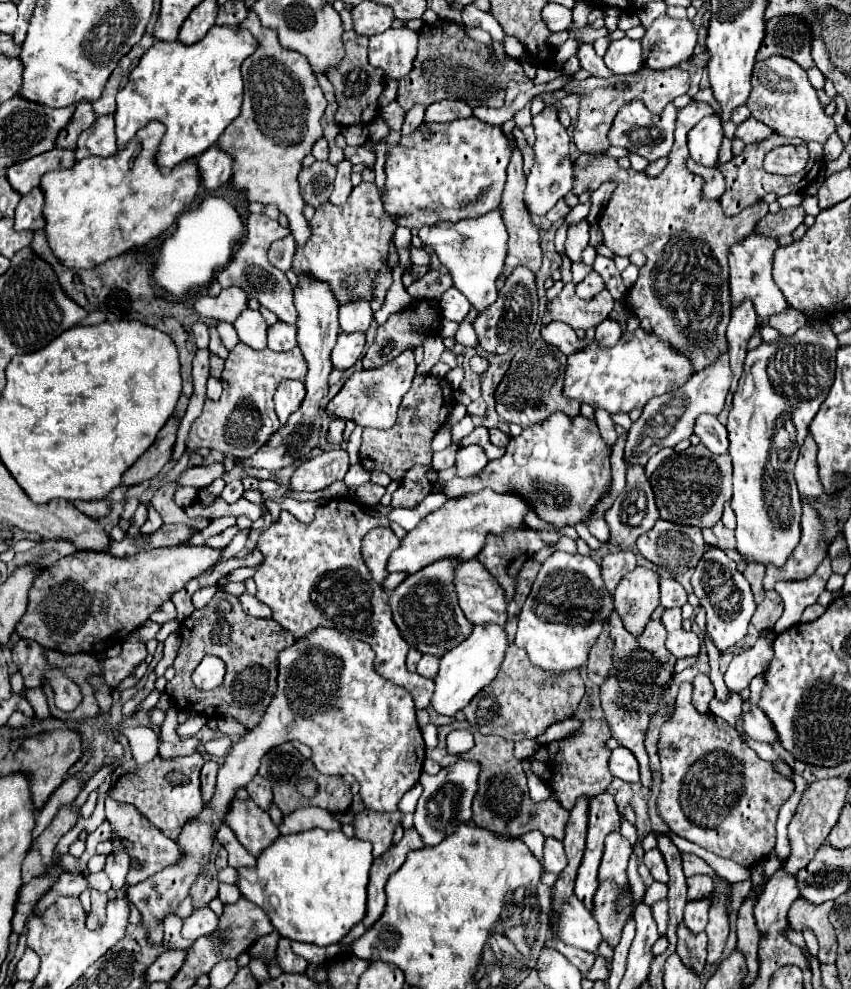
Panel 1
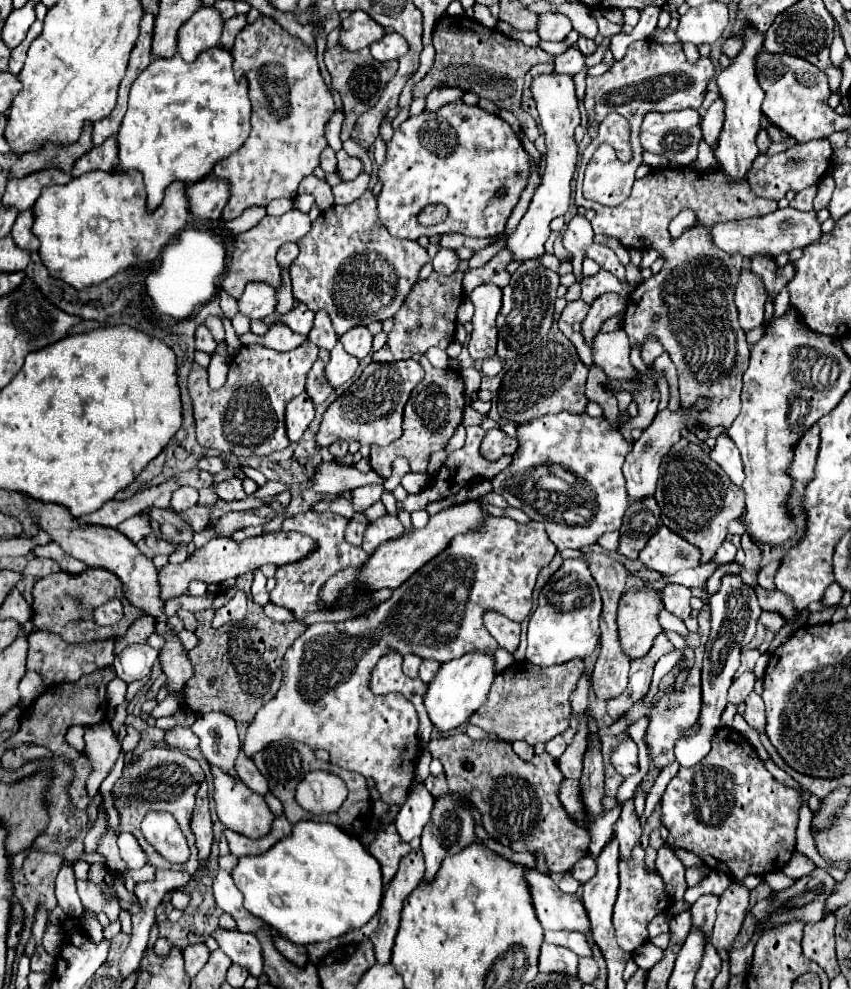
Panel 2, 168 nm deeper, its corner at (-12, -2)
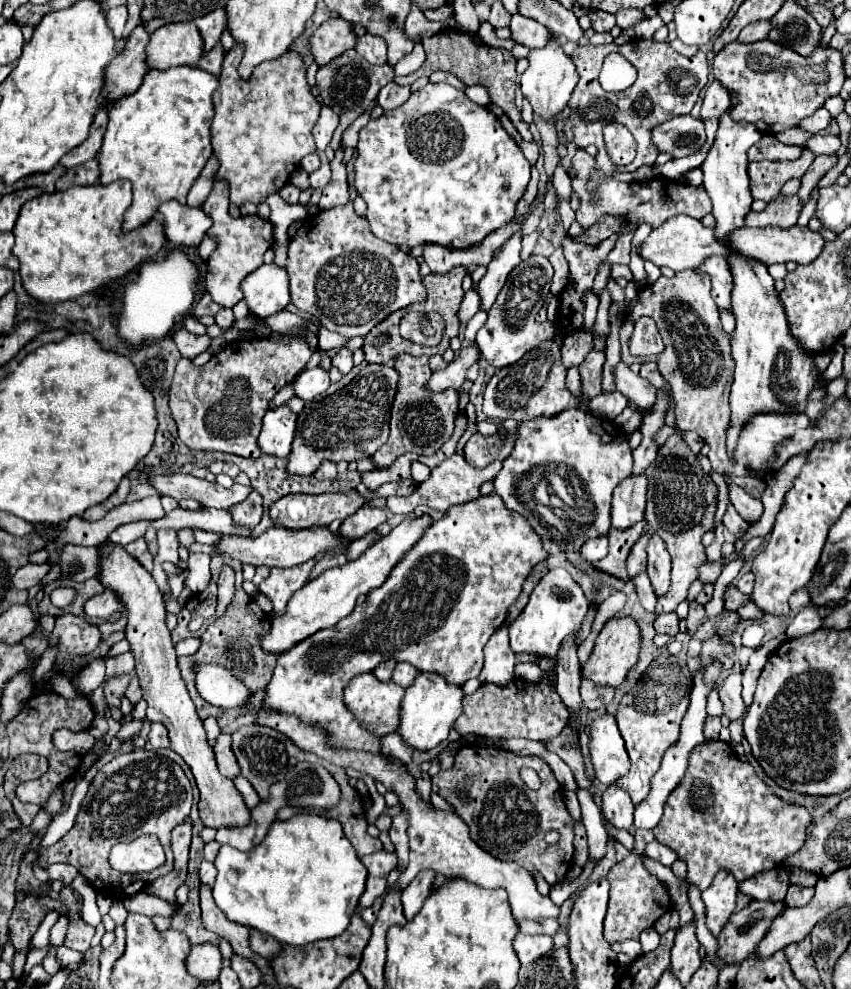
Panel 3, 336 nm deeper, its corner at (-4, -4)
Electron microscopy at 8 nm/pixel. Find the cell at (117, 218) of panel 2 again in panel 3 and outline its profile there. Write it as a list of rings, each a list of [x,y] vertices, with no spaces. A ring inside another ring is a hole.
[[[115,181],[107,187],[103,187],[103,185],[75,187],[65,193],[51,193],[51,195],[43,193],[35,199],[29,199],[21,207],[19,217],[15,221],[15,227],[13,227],[15,245],[11,251],[21,263],[19,275],[21,275],[23,287],[29,293],[29,297],[45,304],[69,301],[69,299],[75,299],[83,293],[89,293],[97,287],[103,287],[103,285],[123,277],[125,273],[129,273],[137,265],[141,265],[145,259],[151,259],[165,243],[165,237],[161,233],[161,223],[157,219],[151,219],[149,223],[141,225],[139,229],[135,229],[131,233],[121,233],[123,211],[127,211],[129,203],[131,203],[131,183],[129,181]]]

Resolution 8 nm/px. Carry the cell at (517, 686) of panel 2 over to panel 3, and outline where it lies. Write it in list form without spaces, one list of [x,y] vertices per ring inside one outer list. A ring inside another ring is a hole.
[[[543,673],[539,685],[529,685],[521,679],[509,683],[507,687],[489,683],[481,685],[473,695],[463,697],[463,713],[453,723],[453,729],[459,735],[473,733],[489,739],[523,737],[533,741],[549,741],[559,737],[565,725],[569,725],[569,711],[555,689],[549,685],[549,673]]]

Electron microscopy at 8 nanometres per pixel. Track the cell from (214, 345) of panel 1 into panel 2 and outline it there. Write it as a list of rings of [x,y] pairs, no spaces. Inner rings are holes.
[[[207,317],[205,319],[205,325],[209,327],[209,331],[211,331],[211,335],[215,337],[217,343],[223,343],[225,341],[225,329],[223,329],[223,323],[221,323],[219,317]]]

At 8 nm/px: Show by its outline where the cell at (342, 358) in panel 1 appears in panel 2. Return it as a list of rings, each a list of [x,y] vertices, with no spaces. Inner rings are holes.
[[[337,343],[331,351],[331,361],[327,365],[327,381],[333,387],[341,387],[355,375],[357,367],[359,367],[359,359],[349,355],[345,351],[345,347],[341,343]]]

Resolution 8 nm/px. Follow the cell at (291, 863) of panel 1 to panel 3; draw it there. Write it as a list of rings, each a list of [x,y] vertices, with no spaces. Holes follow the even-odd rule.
[[[301,813],[289,821],[275,821],[255,849],[239,851],[229,845],[219,849],[215,859],[217,877],[213,885],[215,905],[229,917],[229,921],[257,929],[289,945],[307,945],[321,939],[333,939],[349,925],[349,917],[357,909],[359,897],[365,889],[367,869],[361,865],[355,849],[335,819]]]

